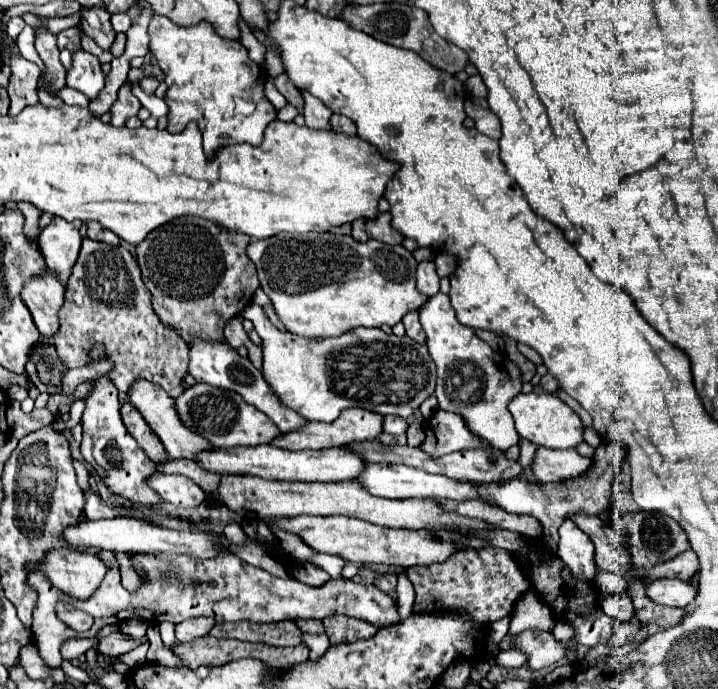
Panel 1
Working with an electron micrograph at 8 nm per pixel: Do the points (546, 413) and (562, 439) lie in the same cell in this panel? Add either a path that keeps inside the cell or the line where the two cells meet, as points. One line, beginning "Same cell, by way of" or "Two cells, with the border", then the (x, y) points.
Same cell, by way of (546, 428)

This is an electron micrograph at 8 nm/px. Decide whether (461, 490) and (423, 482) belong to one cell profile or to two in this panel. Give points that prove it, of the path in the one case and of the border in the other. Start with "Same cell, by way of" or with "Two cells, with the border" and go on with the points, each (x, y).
Same cell, by way of (444, 486)

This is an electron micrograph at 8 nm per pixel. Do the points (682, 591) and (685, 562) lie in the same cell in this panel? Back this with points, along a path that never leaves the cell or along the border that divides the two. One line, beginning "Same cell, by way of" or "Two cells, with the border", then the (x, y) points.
Two cells, with the border (644, 583), (663, 578), (676, 578), (682, 579), (682, 581), (689, 581)

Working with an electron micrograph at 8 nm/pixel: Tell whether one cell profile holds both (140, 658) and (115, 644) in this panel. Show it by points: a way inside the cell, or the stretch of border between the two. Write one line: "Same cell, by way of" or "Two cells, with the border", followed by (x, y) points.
Two cells, with the border (98, 650), (98, 653), (102, 653), (102, 655), (122, 656), (141, 646), (147, 640)

